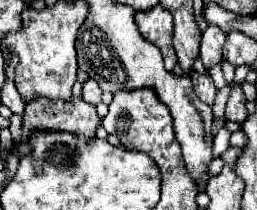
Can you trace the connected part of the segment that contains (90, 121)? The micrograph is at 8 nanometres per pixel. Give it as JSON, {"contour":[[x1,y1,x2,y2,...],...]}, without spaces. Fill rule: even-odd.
{"contour":[[38,97,26,103,24,123,22,123,22,143,18,147,18,157,28,153,28,137,34,129,46,131,70,131,80,133,84,137,94,137,100,119,96,115,96,107,86,103,82,97,72,101,52,101]]}

